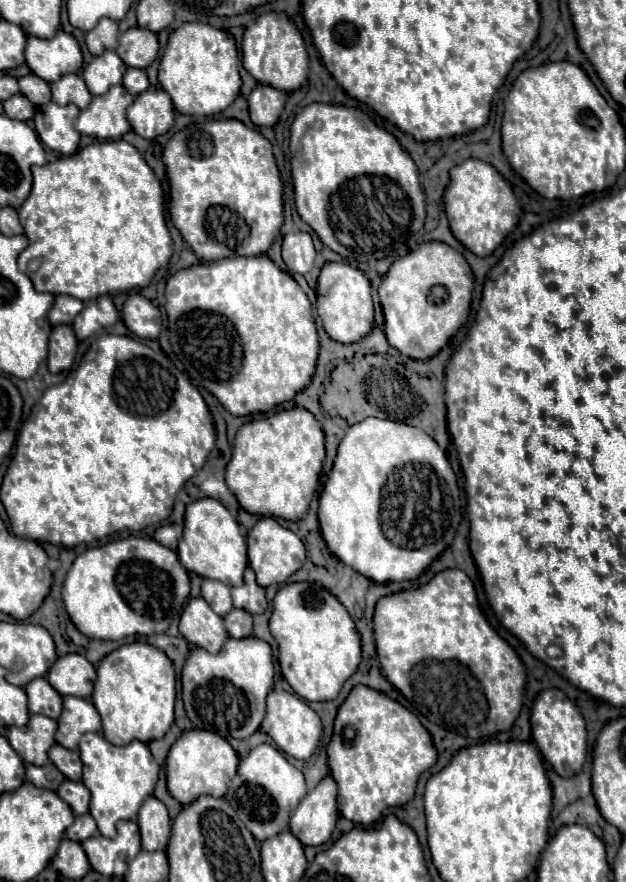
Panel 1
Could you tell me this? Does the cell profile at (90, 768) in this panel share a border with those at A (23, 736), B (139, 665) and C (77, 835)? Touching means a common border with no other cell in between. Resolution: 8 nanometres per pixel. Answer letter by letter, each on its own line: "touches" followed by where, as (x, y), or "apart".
A: apart
B: touches (123, 744)
C: touches (94, 820)

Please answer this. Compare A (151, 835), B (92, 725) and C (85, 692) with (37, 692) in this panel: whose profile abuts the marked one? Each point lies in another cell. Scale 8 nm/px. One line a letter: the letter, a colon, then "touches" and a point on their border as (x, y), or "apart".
A: apart
B: touches (61, 708)
C: touches (53, 687)

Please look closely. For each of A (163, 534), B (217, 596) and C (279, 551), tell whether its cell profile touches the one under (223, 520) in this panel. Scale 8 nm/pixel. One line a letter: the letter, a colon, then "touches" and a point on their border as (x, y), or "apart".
A: touches (180, 537)
B: touches (218, 580)
C: touches (246, 550)

